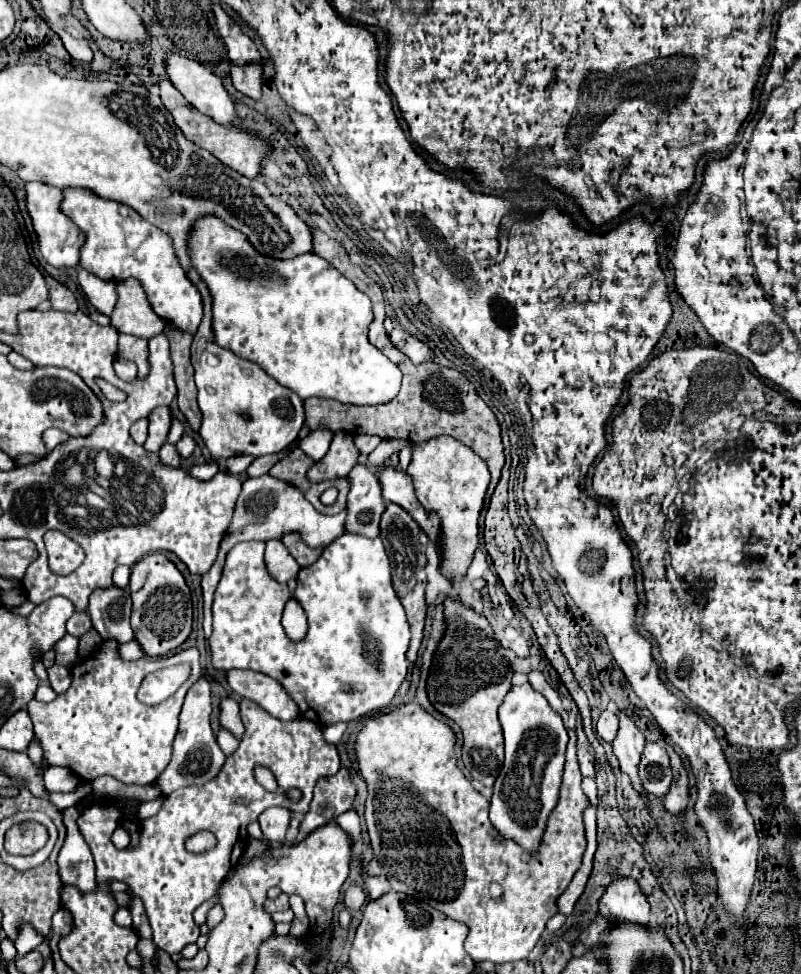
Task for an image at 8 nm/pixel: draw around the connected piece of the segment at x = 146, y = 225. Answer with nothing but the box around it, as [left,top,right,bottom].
[62,188,202,332]

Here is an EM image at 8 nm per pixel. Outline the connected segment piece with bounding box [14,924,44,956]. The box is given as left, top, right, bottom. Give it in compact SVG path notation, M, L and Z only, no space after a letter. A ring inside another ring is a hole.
M24 924L24 928L20 928L20 936L16 938L16 942L14 942L14 946L16 946L16 950L18 950L18 956L26 956L28 952L32 952L38 944L42 944L44 942L44 938L40 936L40 934L36 934L36 932L32 932L32 928L28 928L26 924Z

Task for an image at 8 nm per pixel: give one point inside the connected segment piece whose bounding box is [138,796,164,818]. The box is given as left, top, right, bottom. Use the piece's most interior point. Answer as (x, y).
(149, 808)

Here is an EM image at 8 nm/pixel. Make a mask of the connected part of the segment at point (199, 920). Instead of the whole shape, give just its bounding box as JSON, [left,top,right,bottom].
[194,894,220,926]

